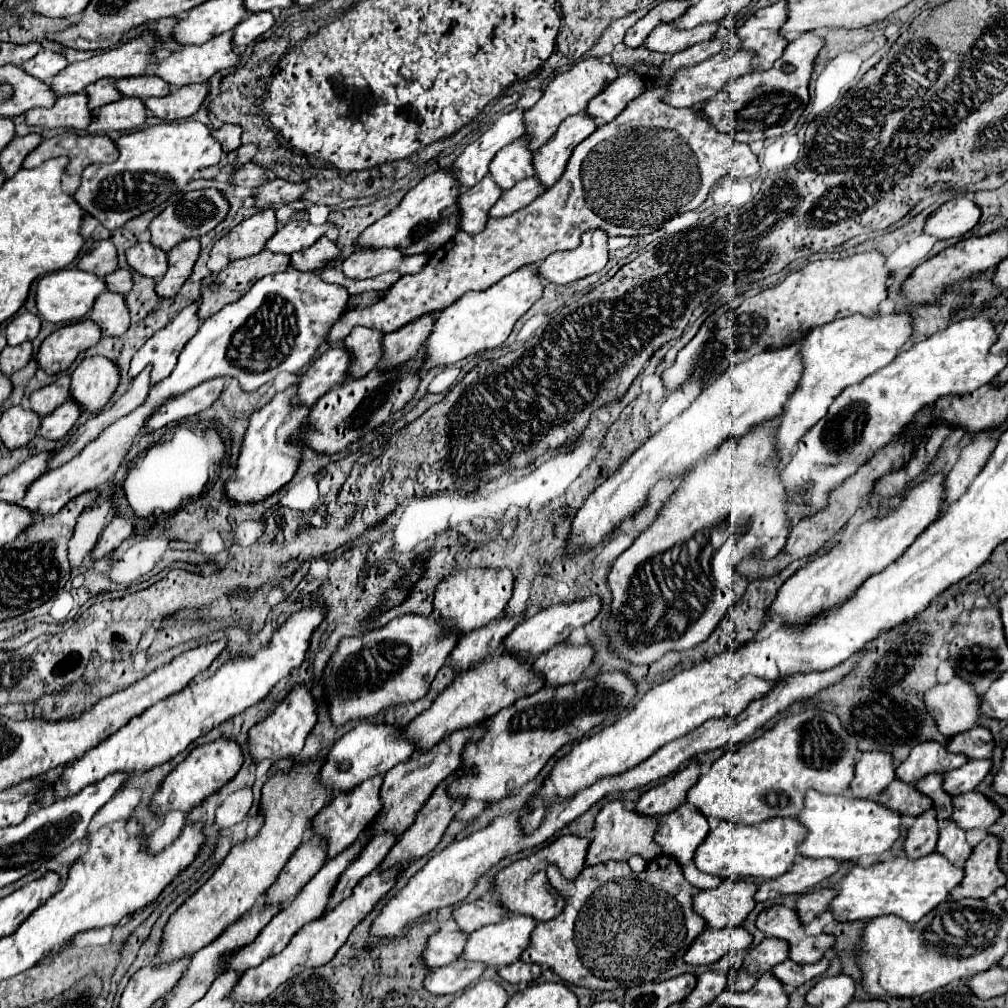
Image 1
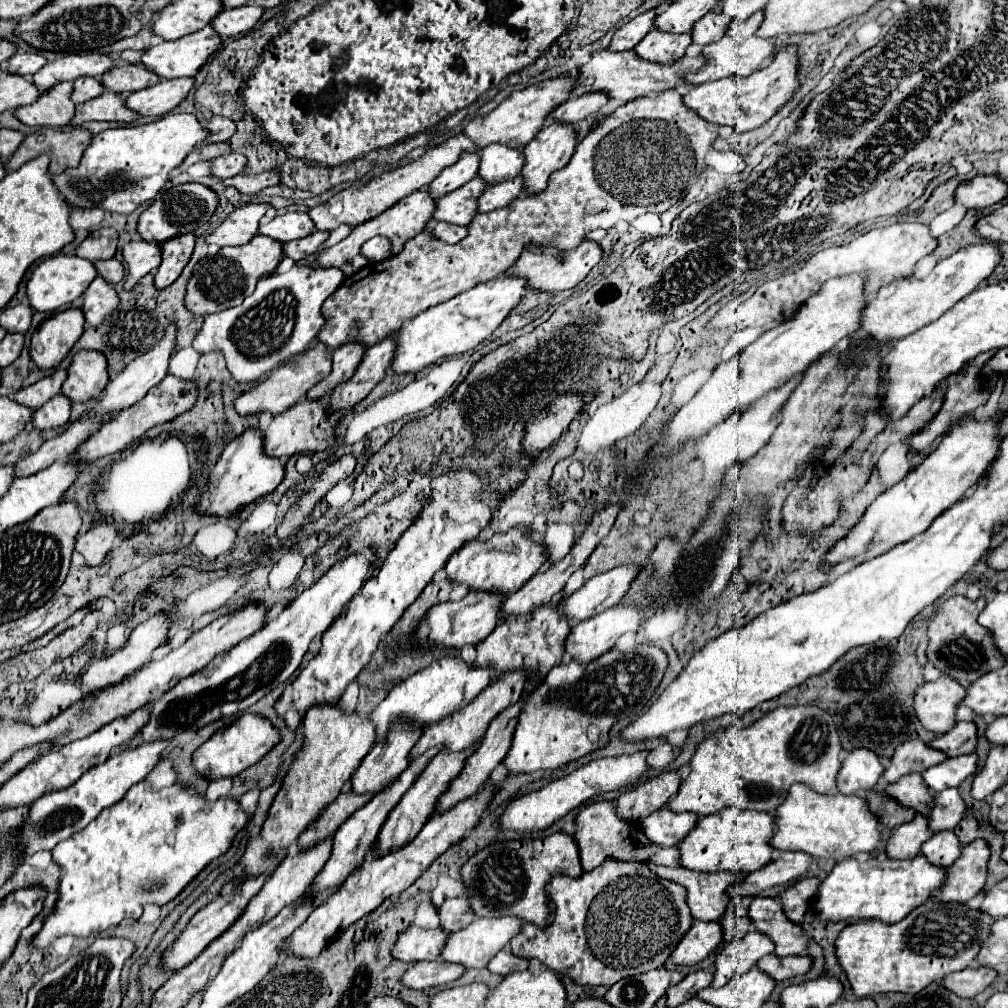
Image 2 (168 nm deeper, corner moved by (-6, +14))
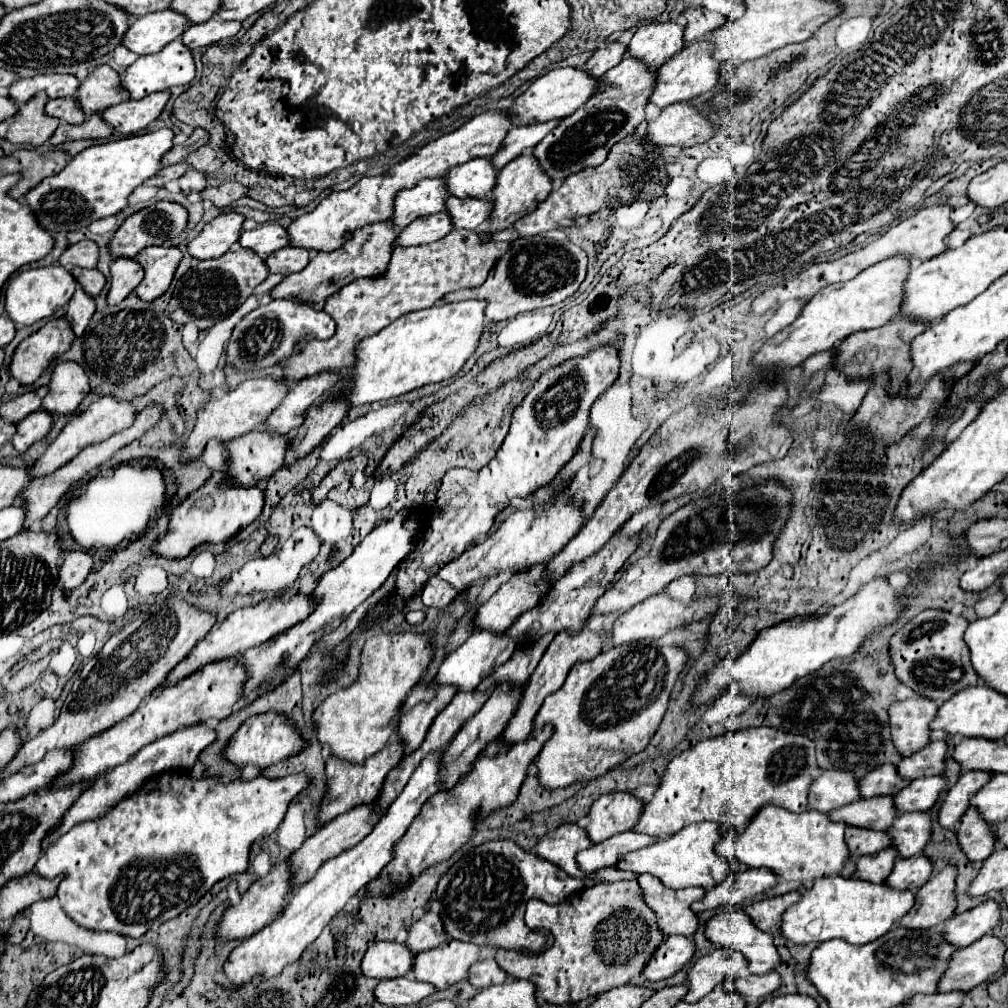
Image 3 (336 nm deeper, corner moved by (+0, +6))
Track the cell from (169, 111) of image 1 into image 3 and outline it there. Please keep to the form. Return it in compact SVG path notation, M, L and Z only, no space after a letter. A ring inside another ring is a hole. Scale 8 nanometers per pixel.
M167 90L155 92L141 100L129 100L123 104L109 106L101 112L101 116L105 122L109 122L113 128L117 128L119 134L137 134L137 132L145 130L153 120L159 118L169 96L171 94Z

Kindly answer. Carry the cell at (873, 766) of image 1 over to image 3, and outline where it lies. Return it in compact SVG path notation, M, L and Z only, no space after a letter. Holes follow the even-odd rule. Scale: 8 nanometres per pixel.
M823 770L823 774L811 784L809 806L819 812L831 812L853 800L861 798L857 790L859 780L851 772Z

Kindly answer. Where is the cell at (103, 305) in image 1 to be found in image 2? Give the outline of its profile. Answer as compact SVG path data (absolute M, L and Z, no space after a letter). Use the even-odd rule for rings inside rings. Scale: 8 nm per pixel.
M97 276L83 292L81 310L85 314L85 320L95 326L95 324L101 324L105 316L115 310L115 304L119 304L117 292L113 290L111 284L107 284L101 276Z

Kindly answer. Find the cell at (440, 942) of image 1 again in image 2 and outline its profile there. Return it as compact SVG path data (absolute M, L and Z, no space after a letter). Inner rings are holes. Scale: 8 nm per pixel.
M409 926L391 950L391 956L401 962L421 962L421 960L437 960L439 948L443 948L443 940L447 934L441 928L419 928Z

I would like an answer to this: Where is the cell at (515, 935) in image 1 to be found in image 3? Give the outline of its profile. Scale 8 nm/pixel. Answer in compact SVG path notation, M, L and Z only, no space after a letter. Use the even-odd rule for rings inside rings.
M445 940L433 950L419 952L415 956L415 978L421 982L431 982L437 990L443 990L455 982L467 978L469 968L479 960L481 946L461 942L461 940Z

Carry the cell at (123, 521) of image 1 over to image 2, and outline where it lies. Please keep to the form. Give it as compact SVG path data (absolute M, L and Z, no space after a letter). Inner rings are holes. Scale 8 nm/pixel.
M101 522L101 524L89 528L85 534L77 536L75 550L85 558L87 566L97 566L103 562L107 552L113 548L115 538L117 538L115 526Z

